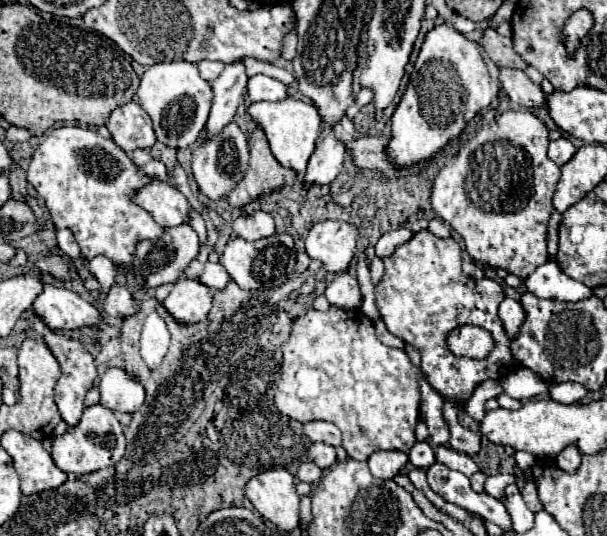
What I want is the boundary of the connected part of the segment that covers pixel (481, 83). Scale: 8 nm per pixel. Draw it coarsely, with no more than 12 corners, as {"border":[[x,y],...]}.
{"border":[[444,16],[392,114],[388,162],[432,160],[500,86]]}

